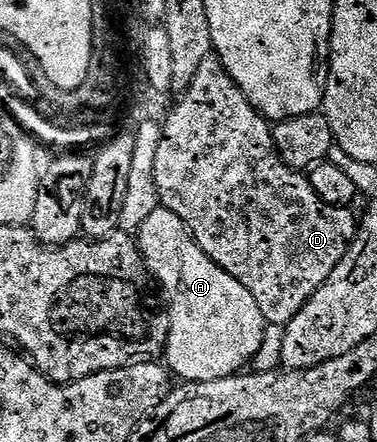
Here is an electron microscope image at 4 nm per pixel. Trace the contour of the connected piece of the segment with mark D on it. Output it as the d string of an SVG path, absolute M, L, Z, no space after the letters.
M212 55L208 59L204 59L204 63L200 63L200 71L196 71L196 79L192 79L186 92L181 94L177 100L174 110L167 115L166 121L161 122L162 138L156 152L155 167L156 191L159 192L158 204L161 208L172 211L172 215L180 215L180 219L186 224L187 231L194 236L196 244L216 264L224 267L224 271L228 271L228 275L240 279L240 283L244 283L244 287L248 287L248 291L252 291L267 326L281 325L284 327L297 315L300 307L304 307L304 303L308 303L308 299L312 295L316 295L316 291L328 279L328 275L332 275L332 271L336 271L336 263L340 263L340 259L344 259L348 247L354 242L356 217L350 214L349 208L332 207L328 203L324 203L324 199L320 199L320 195L316 195L316 191L312 191L309 176L282 161L274 146L271 122L258 113L256 107L252 107L252 103L248 103L244 91L240 91L240 87L234 82L232 75L228 75L224 63L218 60L217 56Z

